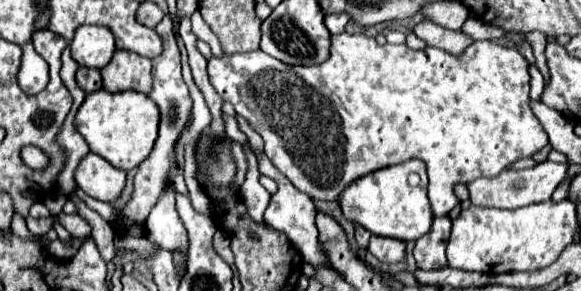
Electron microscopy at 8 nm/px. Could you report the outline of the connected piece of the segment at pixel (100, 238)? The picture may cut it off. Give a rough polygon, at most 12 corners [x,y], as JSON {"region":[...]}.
{"region":[[71,197],[79,215],[91,223],[91,237],[107,263],[115,257],[115,237],[97,211],[79,197]]}

